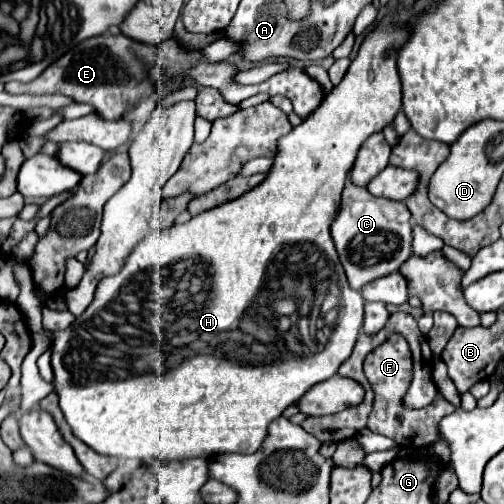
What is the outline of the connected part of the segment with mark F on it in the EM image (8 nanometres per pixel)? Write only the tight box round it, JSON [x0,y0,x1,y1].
[365,334,455,450]

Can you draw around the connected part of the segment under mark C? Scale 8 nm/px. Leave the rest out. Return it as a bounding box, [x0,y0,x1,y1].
[331,180,413,290]

